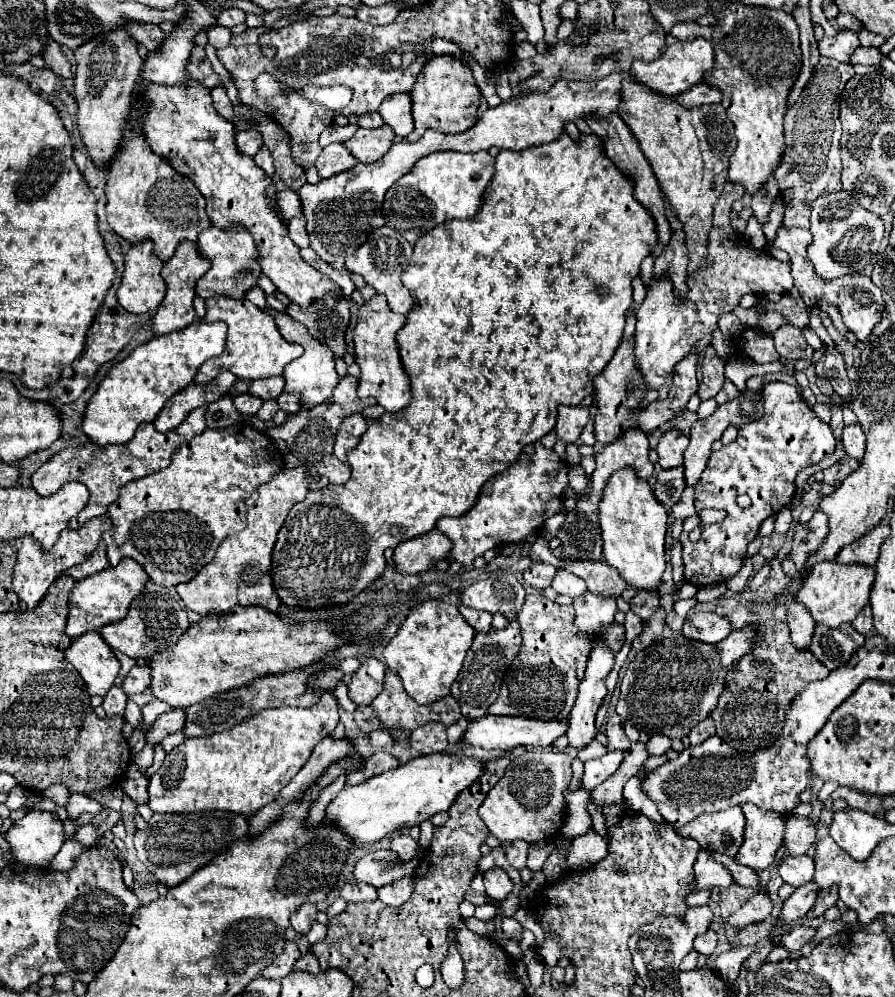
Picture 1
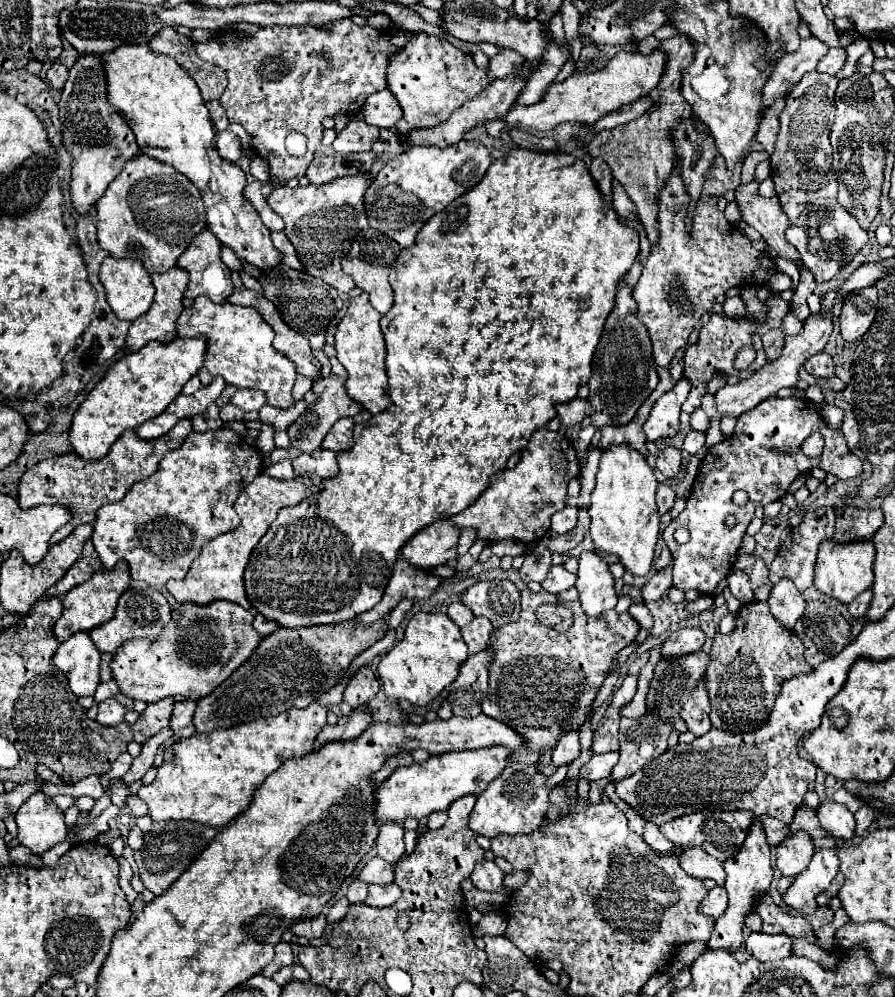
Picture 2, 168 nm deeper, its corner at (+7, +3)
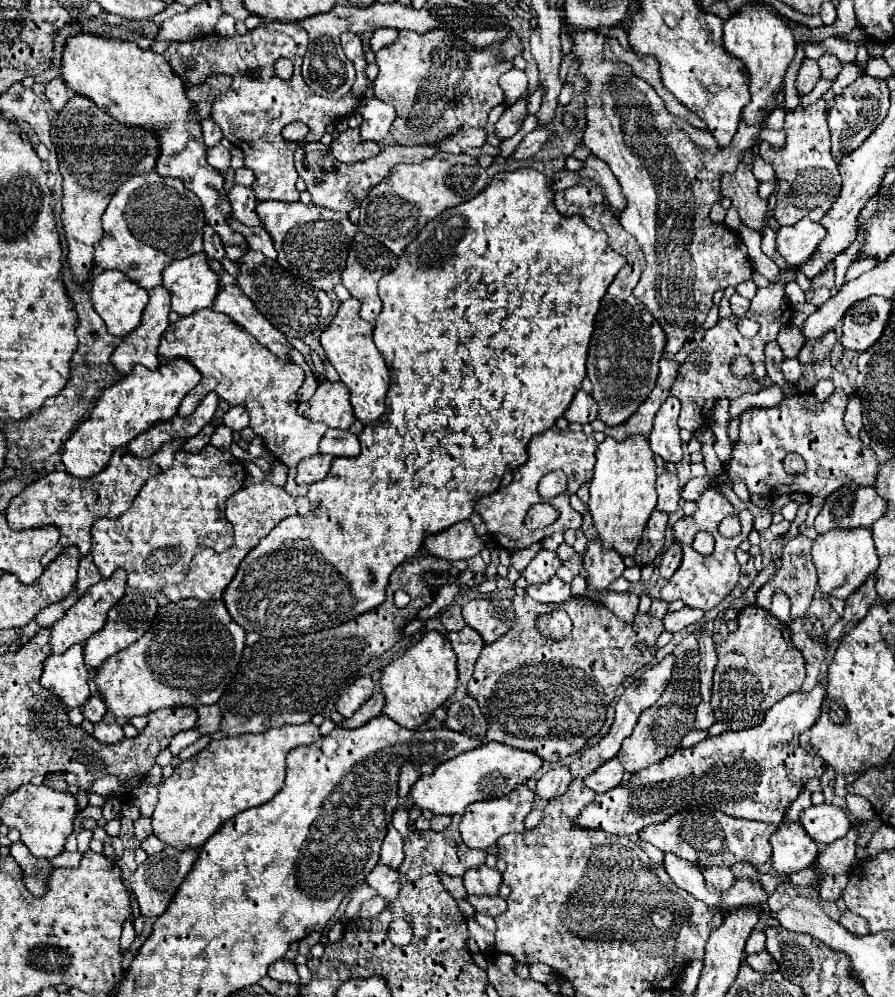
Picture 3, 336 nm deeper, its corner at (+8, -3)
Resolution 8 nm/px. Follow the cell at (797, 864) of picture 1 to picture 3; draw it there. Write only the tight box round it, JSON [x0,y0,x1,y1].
[770,822,818,874]

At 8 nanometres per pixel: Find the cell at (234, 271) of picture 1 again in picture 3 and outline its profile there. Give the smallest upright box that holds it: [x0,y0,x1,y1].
[164,252,220,316]

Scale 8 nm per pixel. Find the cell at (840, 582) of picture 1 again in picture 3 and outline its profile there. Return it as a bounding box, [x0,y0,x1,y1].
[812,528,878,600]

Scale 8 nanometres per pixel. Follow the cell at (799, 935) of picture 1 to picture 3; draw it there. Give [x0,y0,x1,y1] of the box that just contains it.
[746,950,778,972]

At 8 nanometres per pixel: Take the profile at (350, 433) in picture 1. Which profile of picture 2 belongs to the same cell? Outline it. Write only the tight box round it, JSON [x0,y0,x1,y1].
[321,420,353,452]

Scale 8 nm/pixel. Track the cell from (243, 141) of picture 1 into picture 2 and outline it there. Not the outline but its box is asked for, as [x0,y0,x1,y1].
[215,130,241,162]

